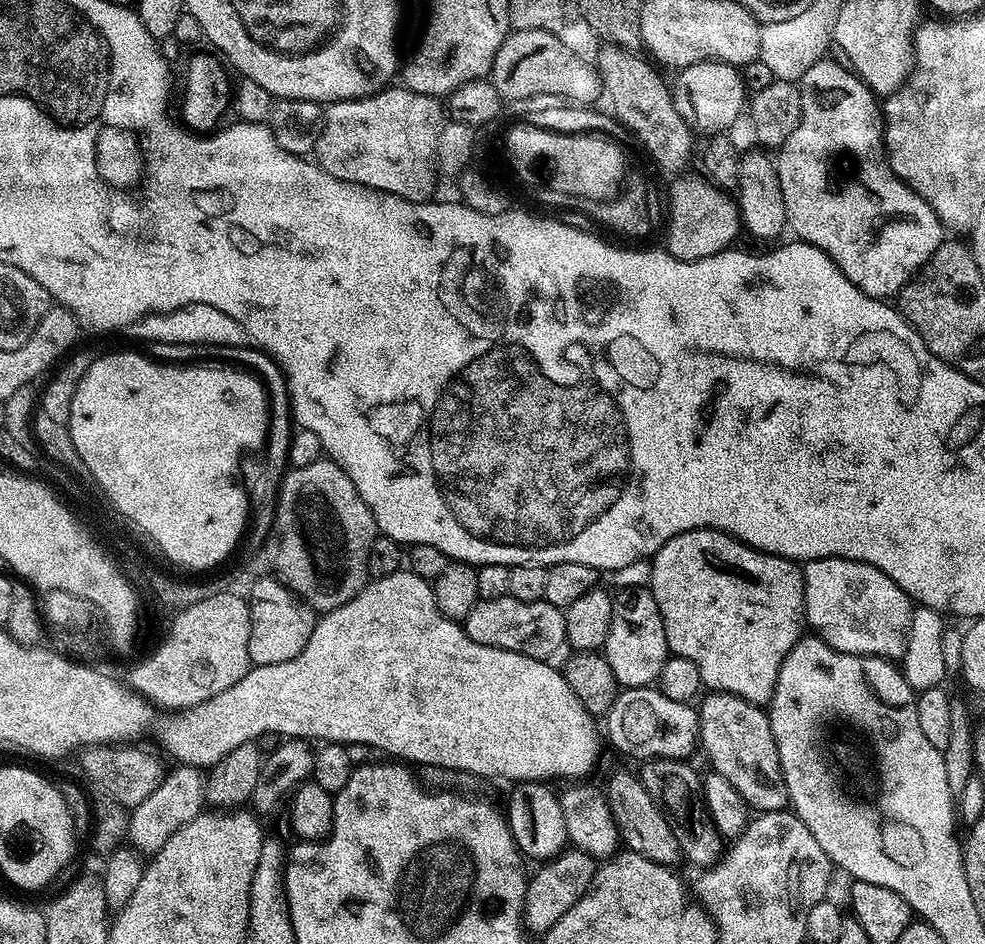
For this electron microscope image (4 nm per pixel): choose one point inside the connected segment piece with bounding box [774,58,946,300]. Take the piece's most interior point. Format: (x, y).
(843, 195)

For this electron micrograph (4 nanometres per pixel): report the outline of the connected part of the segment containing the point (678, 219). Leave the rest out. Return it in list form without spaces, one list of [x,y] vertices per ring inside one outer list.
[[[681,175],[672,184],[672,193],[668,196],[668,244],[666,250],[674,258],[679,260],[701,260],[707,256],[713,256],[719,252],[733,247],[732,239],[741,235],[742,225],[740,222],[740,210],[735,199],[732,200],[727,191],[717,188],[711,180],[703,175],[688,176]]]

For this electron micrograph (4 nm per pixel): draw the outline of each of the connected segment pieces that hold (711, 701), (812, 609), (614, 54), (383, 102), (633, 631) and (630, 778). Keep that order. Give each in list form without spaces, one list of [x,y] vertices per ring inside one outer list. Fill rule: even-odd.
[[[709,691],[699,701],[699,747],[708,755],[711,771],[717,772],[757,813],[779,812],[789,807],[786,782],[778,762],[778,746],[774,742],[768,713],[759,704],[751,704],[729,692]]]
[[[840,557],[805,561],[802,571],[805,619],[820,639],[842,653],[891,660],[903,657],[914,604],[892,578],[868,563]]]
[[[604,44],[601,49],[596,60],[594,59],[594,67],[600,73],[600,82],[606,93],[606,100],[608,96],[609,102],[612,103],[610,108],[614,116],[633,137],[637,136],[644,143],[645,150],[652,155],[652,160],[658,167],[665,168],[668,172],[676,172],[672,174],[683,173],[687,169],[684,167],[692,160],[692,151],[696,148],[696,140],[692,137],[693,125],[685,120],[684,115],[676,109],[674,92],[669,81],[667,84],[660,77],[659,70],[661,71],[661,69],[651,59],[648,59],[649,61],[643,60],[642,57],[636,56],[640,54],[637,54],[633,49],[620,48],[617,44]]]
[[[389,86],[361,100],[339,100],[324,109],[324,125],[316,143],[314,160],[327,172],[334,174],[334,178],[398,194],[398,198],[422,204],[433,199],[432,191],[436,188],[438,175],[439,134],[445,123],[446,112],[437,97],[418,94],[403,86]]]
[[[651,587],[621,588],[615,593],[610,618],[610,634],[602,649],[614,670],[617,685],[624,688],[646,688],[660,679],[662,666],[669,658],[666,630],[658,602],[654,602]]]
[[[635,771],[614,773],[609,778],[608,785],[603,785],[602,791],[608,800],[619,843],[627,851],[642,854],[642,858],[650,858],[650,862],[669,866],[681,863],[682,853],[678,846],[678,838],[674,838],[672,825],[668,823],[668,817],[660,811],[654,798],[646,794],[646,786],[642,786]]]

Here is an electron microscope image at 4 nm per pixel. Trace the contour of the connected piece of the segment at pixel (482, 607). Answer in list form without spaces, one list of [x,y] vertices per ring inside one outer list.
[[[507,595],[493,600],[480,600],[462,622],[464,633],[482,646],[494,646],[517,652],[535,660],[548,660],[566,644],[566,622],[561,609],[550,606],[544,599],[538,602],[518,602]]]

